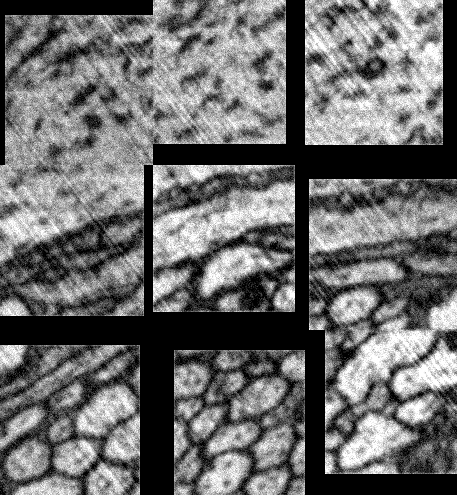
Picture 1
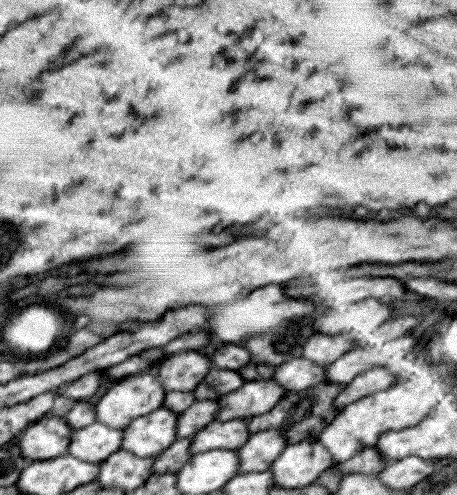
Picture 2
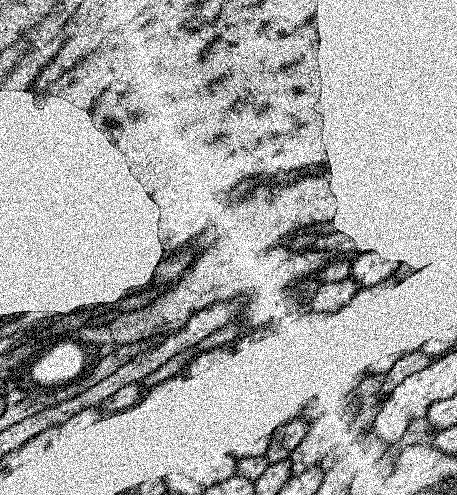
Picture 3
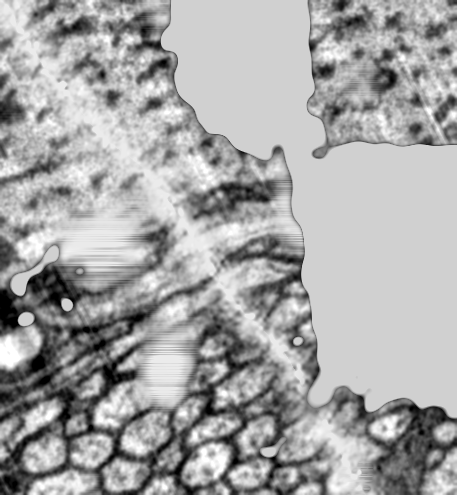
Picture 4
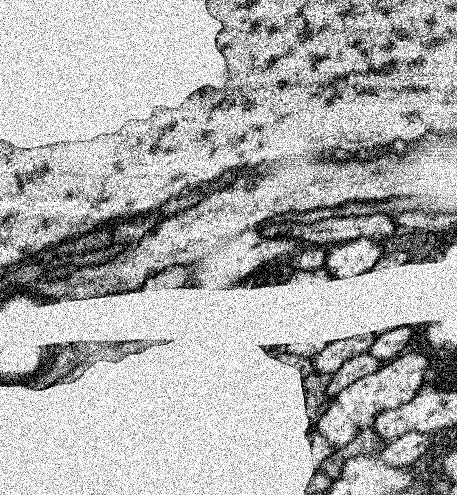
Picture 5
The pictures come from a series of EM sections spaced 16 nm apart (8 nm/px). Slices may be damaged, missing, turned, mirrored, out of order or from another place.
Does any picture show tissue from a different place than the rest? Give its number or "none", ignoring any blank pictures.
none

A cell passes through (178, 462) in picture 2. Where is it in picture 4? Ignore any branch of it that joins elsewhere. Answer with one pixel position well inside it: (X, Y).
(168, 460)

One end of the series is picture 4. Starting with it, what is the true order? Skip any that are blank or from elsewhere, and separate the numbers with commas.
4, 1, 3, 5, 2

